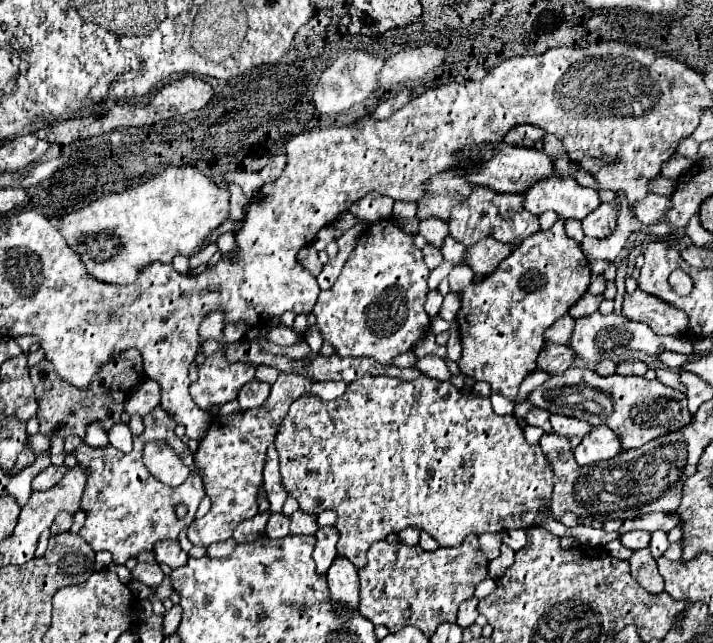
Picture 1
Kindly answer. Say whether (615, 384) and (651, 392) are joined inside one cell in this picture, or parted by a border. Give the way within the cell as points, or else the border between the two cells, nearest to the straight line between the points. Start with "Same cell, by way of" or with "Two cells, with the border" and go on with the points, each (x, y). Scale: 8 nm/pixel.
Same cell, by way of (634, 393)

